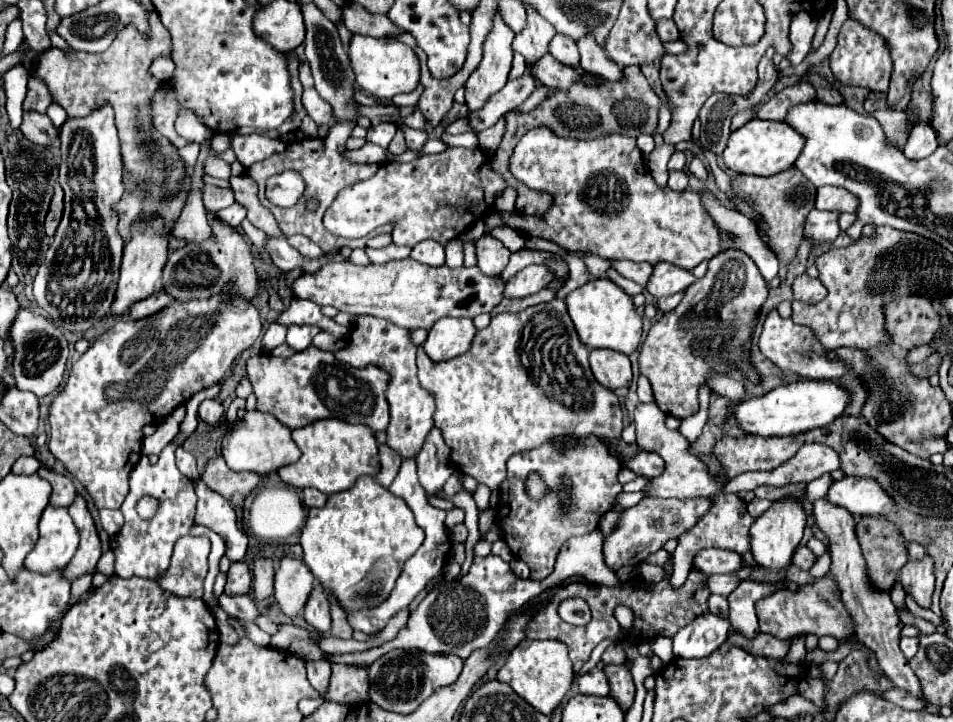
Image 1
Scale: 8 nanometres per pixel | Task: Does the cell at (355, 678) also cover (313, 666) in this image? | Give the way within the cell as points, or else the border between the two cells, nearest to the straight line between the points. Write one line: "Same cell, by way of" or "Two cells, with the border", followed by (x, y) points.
Two cells, with the border (322, 695), (326, 692), (330, 680), (330, 675), (332, 675), (332, 664)

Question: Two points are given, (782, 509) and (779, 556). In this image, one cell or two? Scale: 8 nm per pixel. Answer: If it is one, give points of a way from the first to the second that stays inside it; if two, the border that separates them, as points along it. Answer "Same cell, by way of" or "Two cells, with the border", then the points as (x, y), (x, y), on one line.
Same cell, by way of (788, 524)

